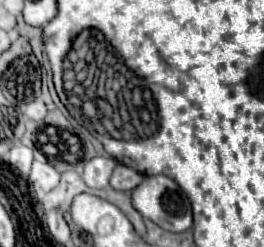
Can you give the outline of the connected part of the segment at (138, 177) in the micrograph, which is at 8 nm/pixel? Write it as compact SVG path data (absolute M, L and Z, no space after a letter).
M118 164L118 168L112 172L112 178L110 178L110 186L114 190L122 190L122 192L130 192L134 190L140 182L144 180L144 176L124 164Z

